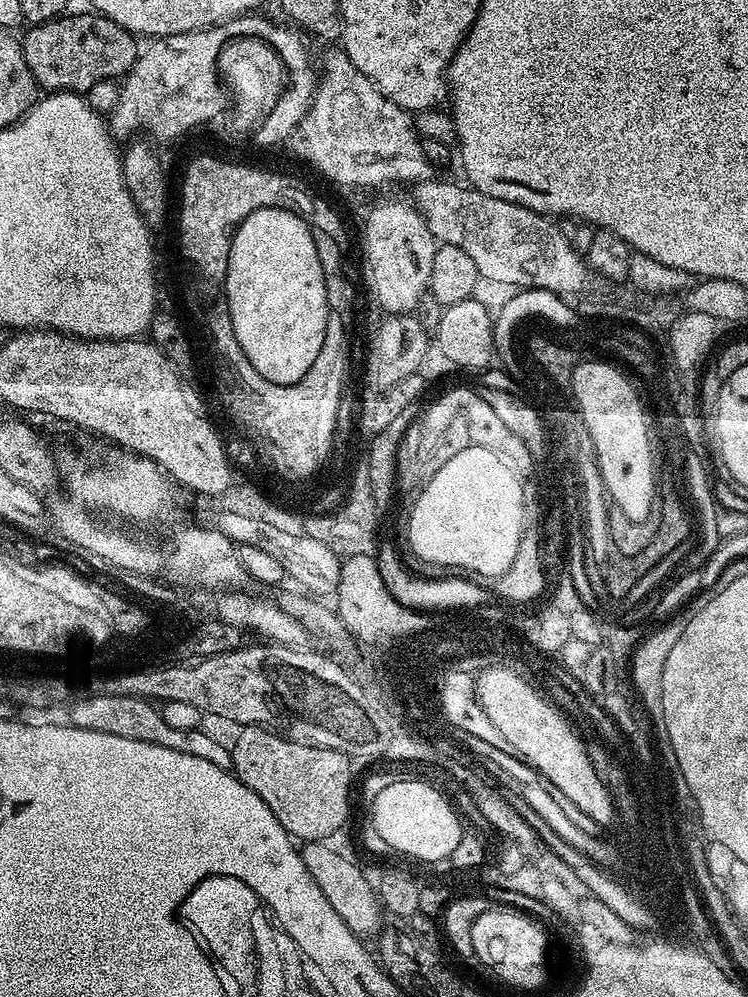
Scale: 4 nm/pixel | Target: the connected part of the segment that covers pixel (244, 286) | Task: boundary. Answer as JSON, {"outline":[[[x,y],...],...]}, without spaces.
{"outline":[[[276,208],[259,209],[245,218],[232,236],[222,292],[232,315],[234,334],[238,334],[238,342],[254,370],[270,382],[297,384],[310,366],[314,366],[314,358],[322,350],[330,315],[322,264],[308,221],[286,209]]]}

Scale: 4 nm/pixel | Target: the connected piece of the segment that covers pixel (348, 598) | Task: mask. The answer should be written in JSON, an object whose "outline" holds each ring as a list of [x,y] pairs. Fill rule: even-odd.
{"outline":[[[375,555],[347,557],[339,565],[338,571],[344,576],[343,592],[340,594],[343,597],[344,618],[351,625],[352,631],[360,632],[364,640],[376,640],[376,636],[400,636],[400,632],[412,632],[412,628],[420,628],[420,618],[424,612],[408,608],[391,596],[390,590],[386,588],[386,583],[382,580]]]}

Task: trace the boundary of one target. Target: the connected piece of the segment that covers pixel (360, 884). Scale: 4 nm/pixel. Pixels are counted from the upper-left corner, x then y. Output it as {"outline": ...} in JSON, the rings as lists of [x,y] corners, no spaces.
{"outline":[[[311,842],[305,843],[302,848],[302,855],[305,866],[310,870],[312,881],[318,882],[320,893],[326,894],[326,902],[330,902],[330,906],[334,906],[334,910],[338,910],[338,914],[346,926],[350,926],[350,930],[355,932],[361,938],[369,938],[380,928],[380,908],[382,912],[382,904],[378,899],[378,893],[374,887],[373,881],[364,877],[364,872],[352,860],[347,860],[340,852],[335,852],[335,847],[325,844],[313,844]]]}

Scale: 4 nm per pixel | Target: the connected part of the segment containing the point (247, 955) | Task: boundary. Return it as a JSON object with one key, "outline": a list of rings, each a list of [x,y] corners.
{"outline":[[[208,876],[184,899],[182,905],[183,919],[190,925],[207,955],[225,973],[233,972],[243,980],[250,980],[252,976],[252,938],[248,922],[254,907],[250,886],[233,876]]]}

